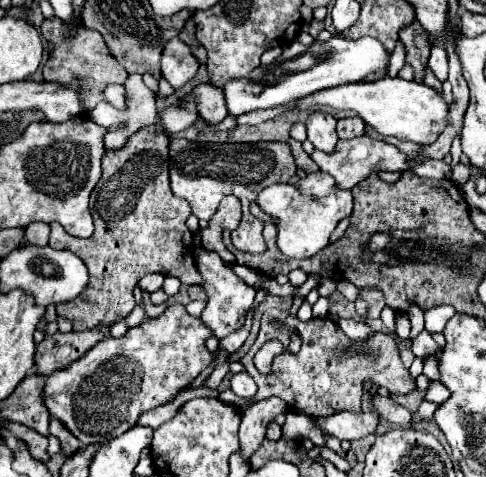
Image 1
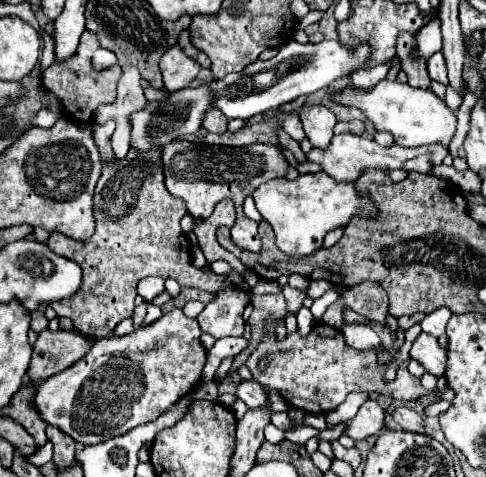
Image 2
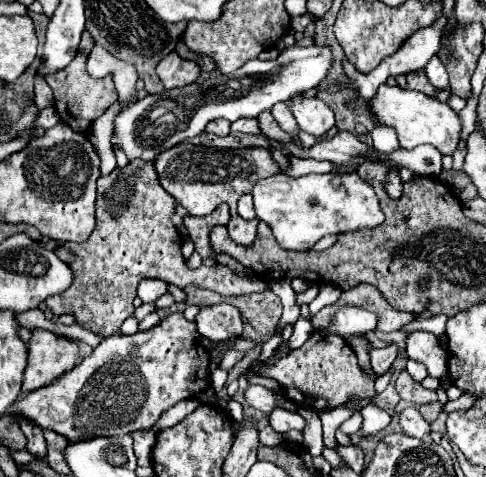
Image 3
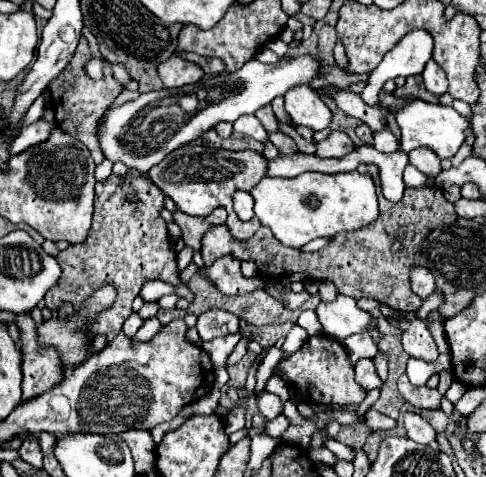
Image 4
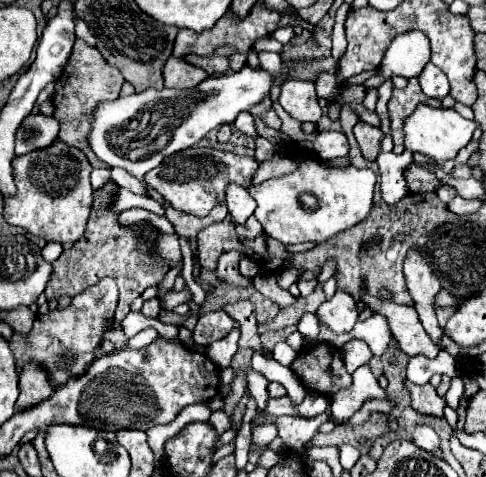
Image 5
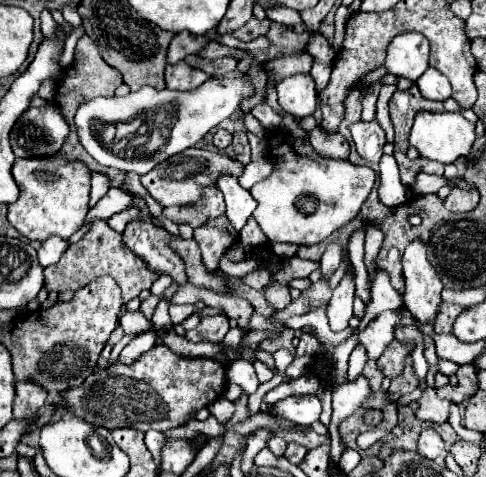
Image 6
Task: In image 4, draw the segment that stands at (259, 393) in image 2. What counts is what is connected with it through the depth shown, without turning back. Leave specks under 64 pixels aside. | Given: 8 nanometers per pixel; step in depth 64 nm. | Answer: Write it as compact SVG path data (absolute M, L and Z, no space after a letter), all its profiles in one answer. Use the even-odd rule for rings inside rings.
M262 392L256 402L258 402L258 408L260 408L260 412L264 414L266 420L272 420L272 418L276 418L276 416L282 414L284 402L278 396L270 394L270 392Z

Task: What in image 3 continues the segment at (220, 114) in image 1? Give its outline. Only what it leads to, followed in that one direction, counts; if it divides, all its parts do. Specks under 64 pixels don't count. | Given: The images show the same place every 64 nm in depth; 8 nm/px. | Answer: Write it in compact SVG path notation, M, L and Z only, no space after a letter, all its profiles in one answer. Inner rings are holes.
M214 120L208 124L206 132L212 132L216 136L228 136L230 134L230 122L228 120Z

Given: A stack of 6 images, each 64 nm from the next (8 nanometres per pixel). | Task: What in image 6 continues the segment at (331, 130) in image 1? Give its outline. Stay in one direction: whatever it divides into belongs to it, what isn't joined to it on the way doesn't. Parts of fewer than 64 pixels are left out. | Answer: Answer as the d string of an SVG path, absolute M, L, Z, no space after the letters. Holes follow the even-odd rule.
M294 74L278 82L278 104L298 118L310 116L316 108L316 88L310 74Z

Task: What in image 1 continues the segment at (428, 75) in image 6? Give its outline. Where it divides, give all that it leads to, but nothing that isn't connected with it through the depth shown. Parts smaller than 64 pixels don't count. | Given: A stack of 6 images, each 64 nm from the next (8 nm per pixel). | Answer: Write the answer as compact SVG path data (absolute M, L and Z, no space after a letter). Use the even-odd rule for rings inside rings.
M432 46L428 68L434 72L434 76L440 82L446 82L446 78L448 78L448 56L446 56L442 46Z

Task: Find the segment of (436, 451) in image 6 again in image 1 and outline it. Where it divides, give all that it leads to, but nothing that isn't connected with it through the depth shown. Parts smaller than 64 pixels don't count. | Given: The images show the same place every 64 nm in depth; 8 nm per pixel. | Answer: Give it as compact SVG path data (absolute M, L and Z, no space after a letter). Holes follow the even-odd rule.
M376 396L374 398L374 406L380 414L380 418L398 424L398 426L408 426L414 420L414 414L410 410L406 410L404 406L398 406L396 402L392 402L390 396Z

